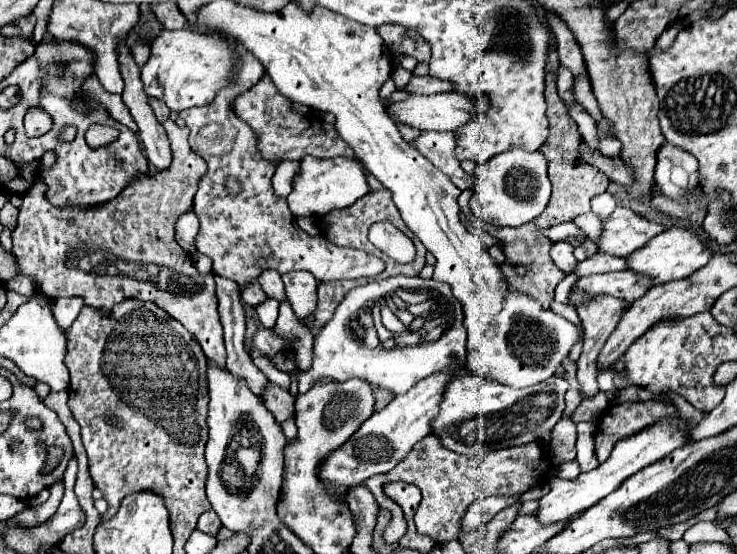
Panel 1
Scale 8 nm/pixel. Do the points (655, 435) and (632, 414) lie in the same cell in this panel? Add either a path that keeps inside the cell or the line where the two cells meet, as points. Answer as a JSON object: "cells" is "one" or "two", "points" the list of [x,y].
{"cells":"two","points":[[601,463],[604,463],[610,457],[614,446],[620,440],[634,436],[635,433],[649,428],[655,424],[655,421],[679,417]]}

